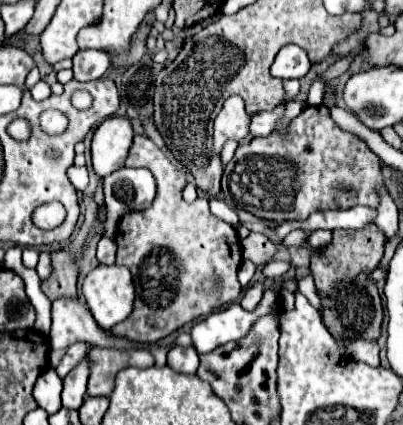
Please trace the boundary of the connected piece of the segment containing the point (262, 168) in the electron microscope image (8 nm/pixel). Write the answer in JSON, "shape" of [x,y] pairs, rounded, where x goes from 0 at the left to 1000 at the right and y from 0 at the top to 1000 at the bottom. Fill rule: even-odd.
{"shape":[[[759,252],[739,280],[720,289],[720,322],[695,327],[685,313],[620,327],[596,341],[581,374],[561,388],[551,416],[551,464],[571,487],[700,520],[754,520],[784,496],[864,492],[878,482],[938,487],[943,445],[953,440],[943,374],[913,341],[873,313],[849,308],[819,275],[814,252]],[[834,435],[868,435],[868,454],[834,449]]]}

